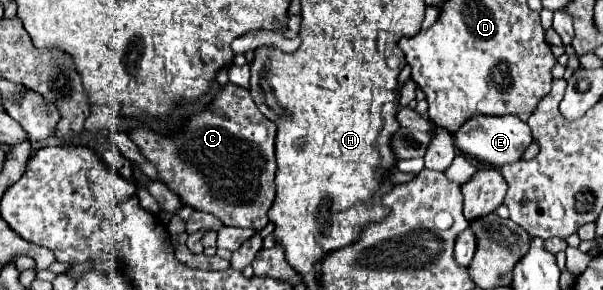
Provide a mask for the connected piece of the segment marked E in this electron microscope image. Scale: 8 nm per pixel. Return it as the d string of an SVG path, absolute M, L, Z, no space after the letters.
M480 115L480 117L472 117L454 135L454 145L460 147L466 155L470 155L478 161L484 161L484 163L492 163L496 167L520 161L522 151L530 143L532 143L530 127L524 121L520 121L516 115L504 115L504 117L484 117L484 115Z

